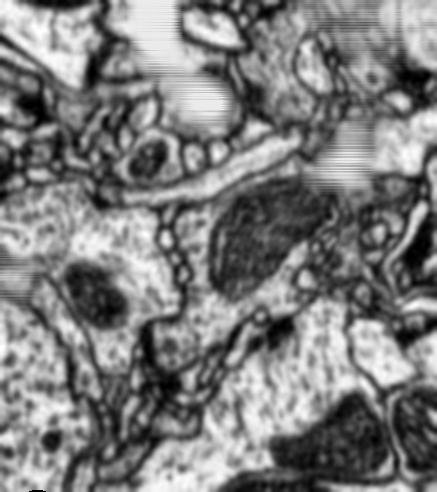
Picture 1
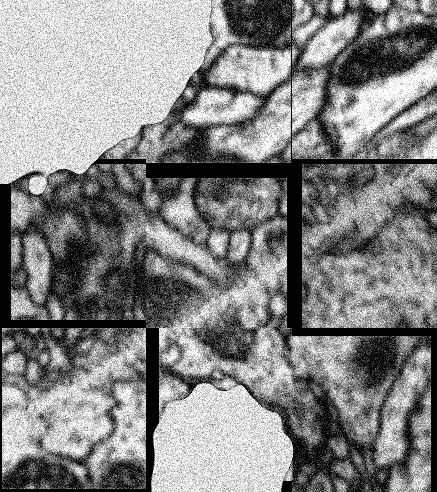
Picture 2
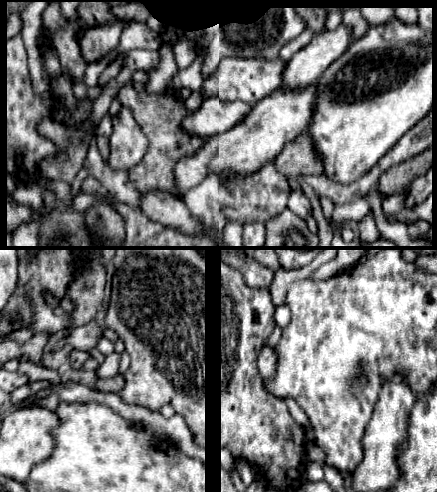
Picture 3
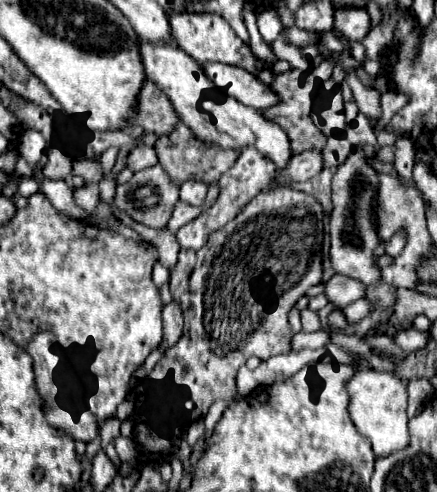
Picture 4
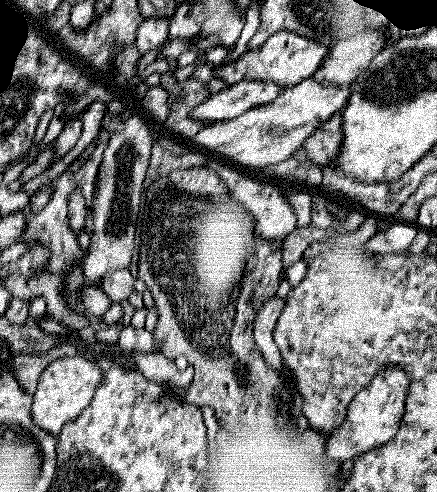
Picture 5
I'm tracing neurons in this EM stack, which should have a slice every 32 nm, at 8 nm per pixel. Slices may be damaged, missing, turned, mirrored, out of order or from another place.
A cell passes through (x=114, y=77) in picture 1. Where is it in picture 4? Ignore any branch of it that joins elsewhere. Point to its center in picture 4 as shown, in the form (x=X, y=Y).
(x=154, y=114)

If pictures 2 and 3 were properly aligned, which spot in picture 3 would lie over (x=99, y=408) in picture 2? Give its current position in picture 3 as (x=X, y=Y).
(x=38, y=428)

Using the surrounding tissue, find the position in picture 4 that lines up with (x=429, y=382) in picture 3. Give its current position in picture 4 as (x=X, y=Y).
(x=8, y=332)

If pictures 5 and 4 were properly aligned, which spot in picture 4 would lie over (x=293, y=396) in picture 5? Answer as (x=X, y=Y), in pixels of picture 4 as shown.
(x=131, y=386)

